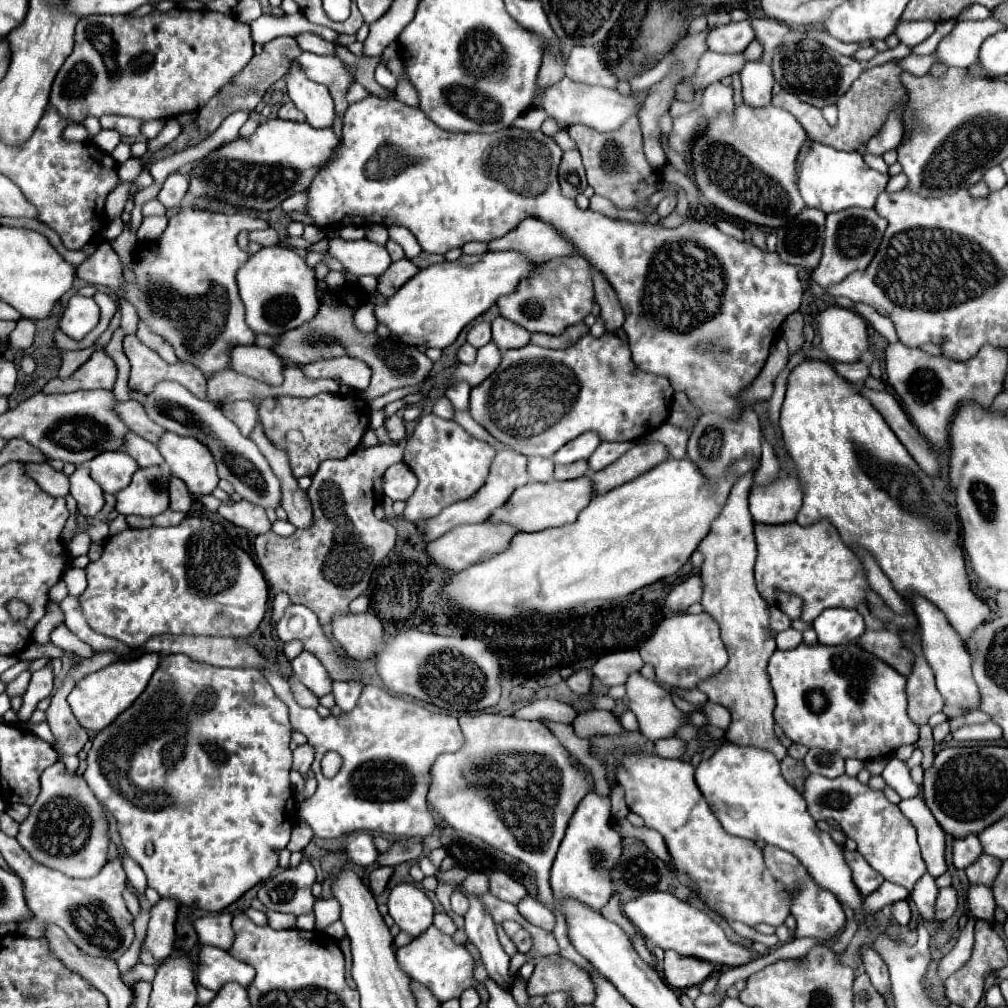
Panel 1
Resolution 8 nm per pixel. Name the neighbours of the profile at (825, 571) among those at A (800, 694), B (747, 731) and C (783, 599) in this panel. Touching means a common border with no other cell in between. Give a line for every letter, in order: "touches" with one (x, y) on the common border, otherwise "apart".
A: apart
B: touches (754, 565)
C: touches (792, 594)

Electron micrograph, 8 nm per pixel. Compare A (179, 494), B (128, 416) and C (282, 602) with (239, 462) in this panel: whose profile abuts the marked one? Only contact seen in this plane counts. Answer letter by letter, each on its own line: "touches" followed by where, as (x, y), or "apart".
A: apart
B: touches (152, 419)
C: apart

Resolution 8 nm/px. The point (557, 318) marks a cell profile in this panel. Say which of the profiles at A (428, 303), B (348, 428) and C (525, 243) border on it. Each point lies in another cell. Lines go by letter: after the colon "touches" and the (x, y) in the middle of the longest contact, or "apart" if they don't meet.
A: touches (516, 285)
B: apart
C: touches (555, 258)

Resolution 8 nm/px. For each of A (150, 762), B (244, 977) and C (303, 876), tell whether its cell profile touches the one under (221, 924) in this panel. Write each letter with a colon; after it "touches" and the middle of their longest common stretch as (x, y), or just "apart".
A: touches (212, 913)
B: touches (214, 946)
C: apart

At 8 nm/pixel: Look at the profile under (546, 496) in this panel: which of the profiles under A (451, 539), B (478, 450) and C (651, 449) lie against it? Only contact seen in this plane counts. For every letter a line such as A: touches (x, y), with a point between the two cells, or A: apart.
A: touches (503, 523)
B: apart
C: touches (591, 484)

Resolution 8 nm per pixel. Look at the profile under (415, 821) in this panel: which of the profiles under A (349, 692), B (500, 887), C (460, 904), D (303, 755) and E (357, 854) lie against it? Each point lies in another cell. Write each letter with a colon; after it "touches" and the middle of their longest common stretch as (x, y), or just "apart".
A: touches (358, 699)
B: apart
C: apart
D: touches (313, 753)
E: touches (356, 831)

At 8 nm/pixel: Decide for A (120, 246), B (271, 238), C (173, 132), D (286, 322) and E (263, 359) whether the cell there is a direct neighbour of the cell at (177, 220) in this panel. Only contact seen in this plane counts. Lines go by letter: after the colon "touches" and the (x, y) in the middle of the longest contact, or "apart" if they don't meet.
A: touches (123, 264)
B: touches (258, 229)
C: apart
D: touches (240, 297)
E: touches (234, 347)

